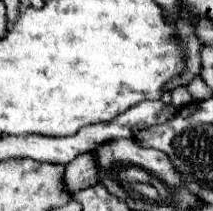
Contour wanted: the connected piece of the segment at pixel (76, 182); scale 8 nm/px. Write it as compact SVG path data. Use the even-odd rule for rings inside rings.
M82 153L72 163L66 165L66 171L64 171L64 189L70 195L74 195L76 191L80 191L84 187L92 187L96 183L98 183L96 163L94 163L90 153Z

